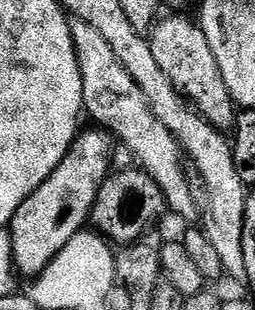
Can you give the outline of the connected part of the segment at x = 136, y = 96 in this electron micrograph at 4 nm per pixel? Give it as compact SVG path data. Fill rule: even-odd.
M70 21L71 36L75 44L75 56L79 60L79 72L83 76L83 110L94 118L100 129L108 132L120 145L131 148L134 161L158 184L164 193L166 207L173 213L191 220L199 214L199 204L195 202L185 168L184 151L175 136L151 112L139 86L119 64L111 44L103 40L100 32L95 32L91 24Z

